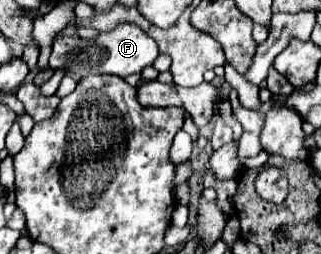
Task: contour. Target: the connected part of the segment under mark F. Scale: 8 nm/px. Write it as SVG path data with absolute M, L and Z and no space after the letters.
M123 23L107 33L99 33L95 39L83 39L79 35L57 35L49 57L49 67L55 71L63 69L65 75L73 77L75 81L87 75L101 75L101 73L127 77L131 73L141 73L141 69L151 65L157 55L159 55L157 43L151 37L147 37L137 25Z

